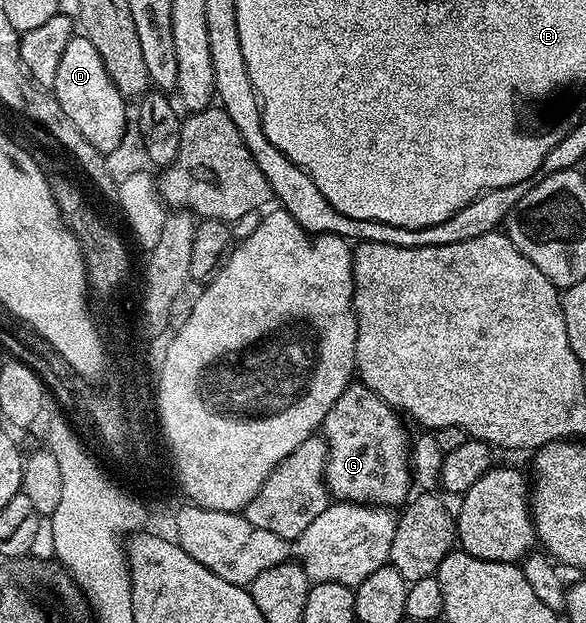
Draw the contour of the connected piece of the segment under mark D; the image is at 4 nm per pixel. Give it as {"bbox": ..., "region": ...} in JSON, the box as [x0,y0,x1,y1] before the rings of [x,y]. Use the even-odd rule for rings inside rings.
{"bbox":[50,35,128,155],"region":[[[75,35],[70,39],[56,69],[56,80],[50,88],[54,99],[60,103],[62,110],[73,121],[88,143],[109,155],[120,147],[126,131],[128,111],[127,100],[122,96],[116,85],[108,77],[104,63],[100,61],[100,53],[83,35]]]}

